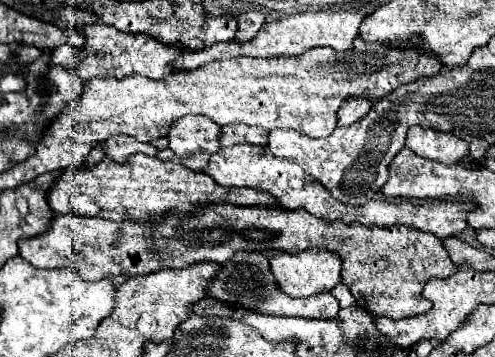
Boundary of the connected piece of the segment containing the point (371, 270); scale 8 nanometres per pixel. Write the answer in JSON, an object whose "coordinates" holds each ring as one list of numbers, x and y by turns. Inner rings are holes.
{"coordinates":[[205,204,193,216,179,220,175,214,169,214,161,222,153,222,154,229,145,224,135,224,133,221,111,222,103,218,79,218,73,214,55,216,53,226,47,234,19,240,19,256,31,262,37,268,73,268,83,280,95,282,103,278,111,278,115,274,133,276,147,276,151,272,163,268,187,268,197,262,217,262,223,264,237,252,259,252,267,258,275,256,277,252,301,252,305,248,325,248,341,256,341,282,349,286,353,292,357,306,367,308,373,316,387,316,391,320,417,316,431,308,429,300,423,298,421,290,429,278,447,278,457,268,449,260,441,240,433,234,425,234,421,230,409,226,365,226,359,222,345,224,343,220,323,220,307,210,285,210,281,206,235,206,235,204]]}

